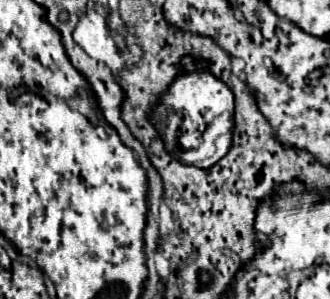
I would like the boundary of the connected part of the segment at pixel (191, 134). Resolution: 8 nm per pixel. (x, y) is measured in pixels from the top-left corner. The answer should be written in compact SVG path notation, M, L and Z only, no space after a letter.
M192 57L182 59L184 73L180 73L174 83L170 85L168 93L162 97L162 105L172 107L174 111L182 111L182 133L180 133L180 149L192 149L202 143L202 131L210 121L220 113L232 113L234 107L234 95L232 91L218 81L204 63L194 63Z

